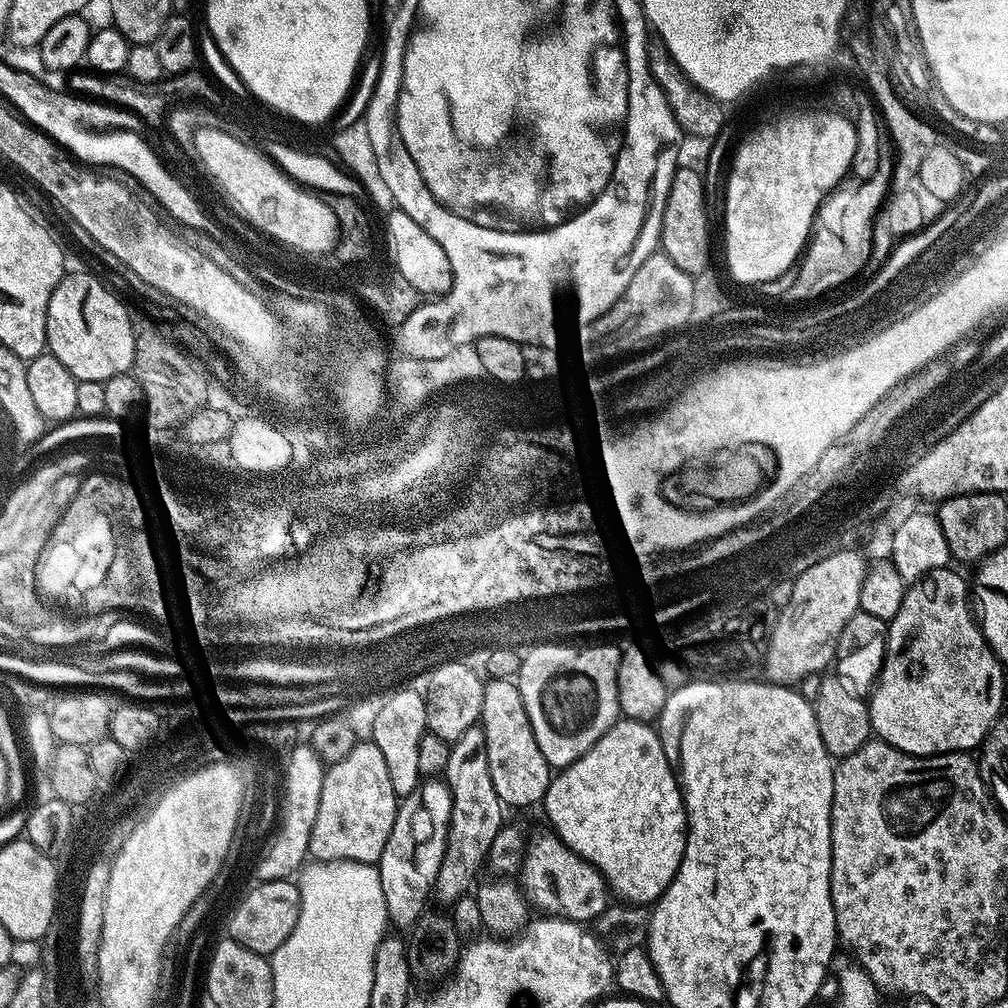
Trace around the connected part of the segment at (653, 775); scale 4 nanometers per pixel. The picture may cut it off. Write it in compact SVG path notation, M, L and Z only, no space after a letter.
M621 718L612 725L610 730L606 730L606 734L602 734L602 738L598 738L598 742L594 742L594 746L582 758L578 758L566 768L559 769L551 777L548 789L542 801L542 809L548 815L548 820L552 823L551 831L559 836L560 841L570 850L574 850L574 854L578 854L586 862L590 862L604 875L609 887L613 893L616 892L621 901L629 904L651 905L659 900L660 895L670 886L670 882L674 878L674 874L678 870L678 866L684 857L684 843L688 837L686 831L686 817L684 815L684 798L680 795L680 783L676 780L676 774L671 762L666 758L666 750L660 741L660 733L651 723L643 720L630 720Z

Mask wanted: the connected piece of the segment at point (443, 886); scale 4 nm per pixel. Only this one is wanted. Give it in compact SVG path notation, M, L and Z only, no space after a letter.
M479 723L466 734L451 741L449 762L442 771L443 779L452 790L451 822L448 825L447 848L439 867L434 894L444 902L452 902L471 891L476 870L487 859L488 850L504 825L504 805L490 779L490 761L486 759L486 734Z

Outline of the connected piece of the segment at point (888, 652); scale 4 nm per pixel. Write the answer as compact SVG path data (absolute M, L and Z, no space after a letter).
M954 568L927 572L905 591L898 614L888 624L884 664L867 701L872 732L885 744L911 756L971 753L983 745L988 731L1005 711L1005 665L992 653L984 637L984 629L974 611L969 581L967 584Z

